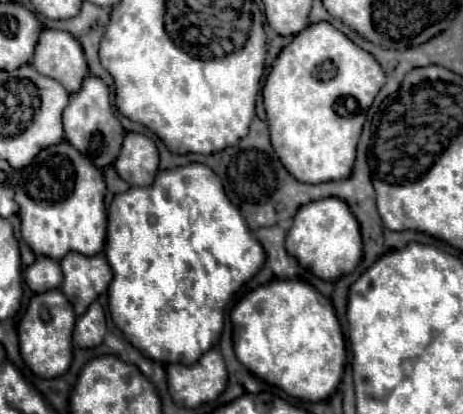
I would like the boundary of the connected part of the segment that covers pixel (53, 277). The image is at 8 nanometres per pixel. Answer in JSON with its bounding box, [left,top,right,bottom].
[25,257,63,293]

